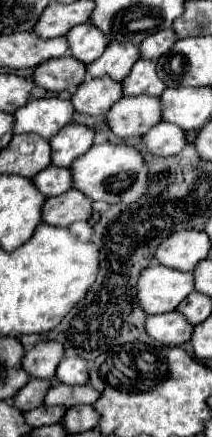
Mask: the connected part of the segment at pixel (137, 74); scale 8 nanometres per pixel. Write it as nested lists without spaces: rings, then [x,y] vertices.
[[[139,59],[129,75],[121,81],[123,85],[123,95],[125,97],[137,97],[137,95],[149,95],[149,97],[159,97],[161,91],[165,89],[163,81],[155,73],[155,63]]]

